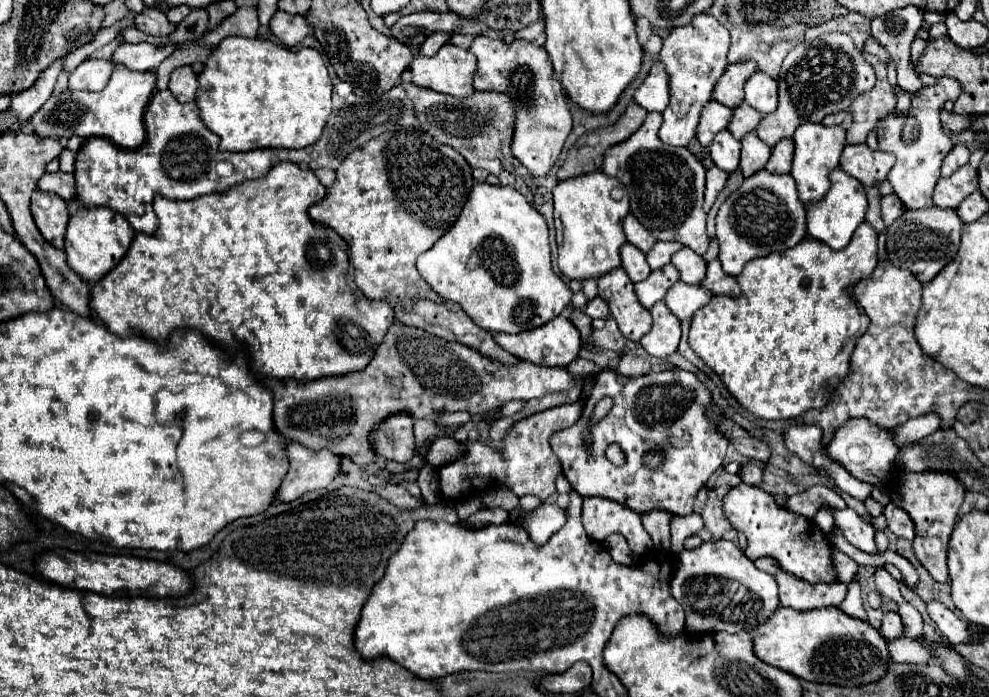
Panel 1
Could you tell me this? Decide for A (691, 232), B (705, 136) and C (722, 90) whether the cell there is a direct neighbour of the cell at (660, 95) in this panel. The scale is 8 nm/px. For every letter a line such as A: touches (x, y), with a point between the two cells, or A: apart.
A: touches (655, 111)
B: apart
C: apart

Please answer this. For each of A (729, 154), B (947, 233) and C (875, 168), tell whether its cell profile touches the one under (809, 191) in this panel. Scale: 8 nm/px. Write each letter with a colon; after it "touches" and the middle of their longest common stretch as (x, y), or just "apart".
A: apart
B: apart
C: touches (840, 155)

